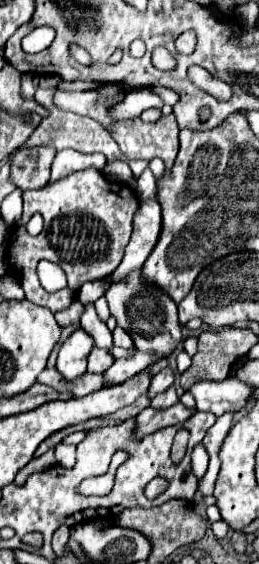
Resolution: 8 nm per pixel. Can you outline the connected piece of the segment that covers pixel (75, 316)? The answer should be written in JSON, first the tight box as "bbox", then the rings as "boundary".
{"bbox":[54,300,84,328],"boundary":[[[75,300],[69,308],[57,312],[54,316],[57,323],[64,328],[73,323],[78,323],[83,310],[84,305],[79,300]]]}

